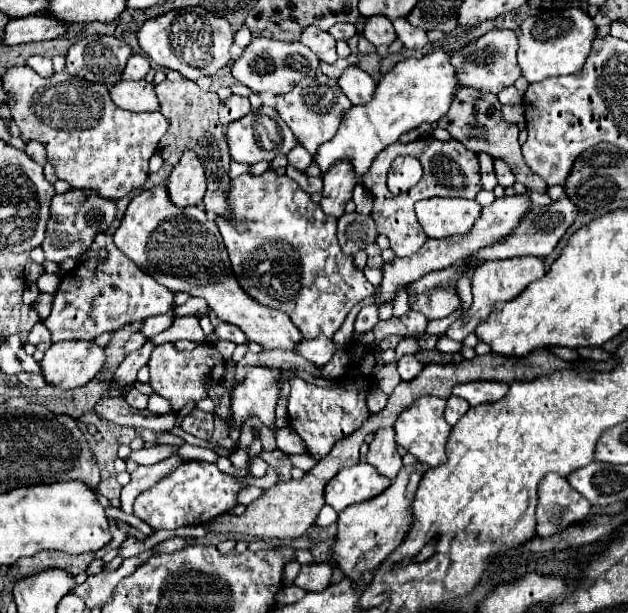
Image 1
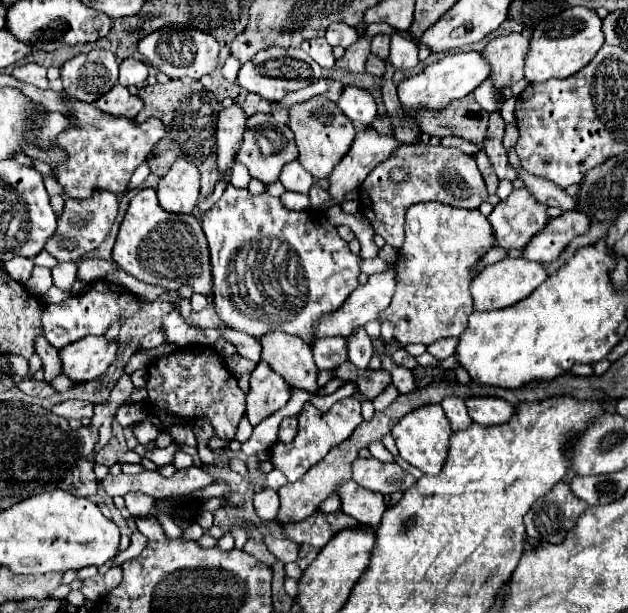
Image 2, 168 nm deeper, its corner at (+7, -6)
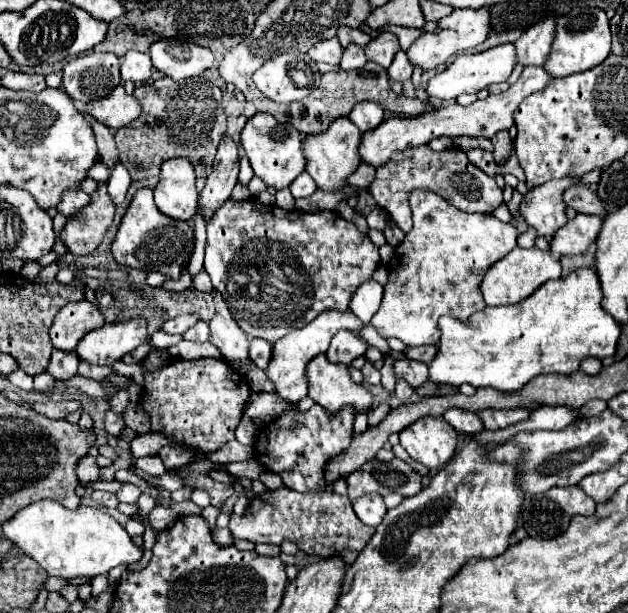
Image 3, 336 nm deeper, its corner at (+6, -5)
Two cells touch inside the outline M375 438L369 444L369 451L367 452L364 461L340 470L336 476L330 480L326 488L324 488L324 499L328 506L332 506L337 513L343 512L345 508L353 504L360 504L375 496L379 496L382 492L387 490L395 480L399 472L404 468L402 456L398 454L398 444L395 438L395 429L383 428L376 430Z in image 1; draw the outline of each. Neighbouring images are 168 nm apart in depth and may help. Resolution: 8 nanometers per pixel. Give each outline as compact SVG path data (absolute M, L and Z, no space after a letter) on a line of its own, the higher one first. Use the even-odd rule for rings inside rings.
M392 427L376 430L374 436L371 444L368 445L369 451L364 461L372 468L376 468L380 476L385 476L391 481L395 480L404 468L402 456L397 451L395 429Z
M365 461L340 470L324 488L324 499L337 513L353 504L360 504L387 490L392 481L380 476L376 468Z

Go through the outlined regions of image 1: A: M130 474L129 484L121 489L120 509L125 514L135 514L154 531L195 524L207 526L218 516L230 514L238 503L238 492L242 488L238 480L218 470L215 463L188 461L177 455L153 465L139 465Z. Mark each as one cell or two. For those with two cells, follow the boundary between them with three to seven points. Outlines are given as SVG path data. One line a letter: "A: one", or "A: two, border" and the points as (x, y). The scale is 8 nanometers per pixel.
A: two, border (187, 461), (145, 489), (134, 500), (133, 512)

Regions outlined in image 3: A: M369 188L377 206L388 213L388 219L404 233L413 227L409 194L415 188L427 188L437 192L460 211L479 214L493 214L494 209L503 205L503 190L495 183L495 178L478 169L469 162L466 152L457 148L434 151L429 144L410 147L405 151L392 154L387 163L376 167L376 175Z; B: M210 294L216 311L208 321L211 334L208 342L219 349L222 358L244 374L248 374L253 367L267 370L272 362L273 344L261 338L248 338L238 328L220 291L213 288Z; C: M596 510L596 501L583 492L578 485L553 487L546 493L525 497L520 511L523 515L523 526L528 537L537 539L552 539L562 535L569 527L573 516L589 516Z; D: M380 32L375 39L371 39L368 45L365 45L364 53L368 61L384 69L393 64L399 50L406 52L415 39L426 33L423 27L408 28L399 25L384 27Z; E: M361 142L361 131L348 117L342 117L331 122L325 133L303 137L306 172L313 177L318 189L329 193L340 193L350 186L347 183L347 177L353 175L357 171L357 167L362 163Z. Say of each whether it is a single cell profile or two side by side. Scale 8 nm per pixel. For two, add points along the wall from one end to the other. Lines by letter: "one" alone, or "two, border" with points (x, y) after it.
A: one
B: two, border (250, 338), (248, 352), (253, 366)
C: one
D: two, border (382, 30), (388, 29), (398, 40), (401, 49)
E: one

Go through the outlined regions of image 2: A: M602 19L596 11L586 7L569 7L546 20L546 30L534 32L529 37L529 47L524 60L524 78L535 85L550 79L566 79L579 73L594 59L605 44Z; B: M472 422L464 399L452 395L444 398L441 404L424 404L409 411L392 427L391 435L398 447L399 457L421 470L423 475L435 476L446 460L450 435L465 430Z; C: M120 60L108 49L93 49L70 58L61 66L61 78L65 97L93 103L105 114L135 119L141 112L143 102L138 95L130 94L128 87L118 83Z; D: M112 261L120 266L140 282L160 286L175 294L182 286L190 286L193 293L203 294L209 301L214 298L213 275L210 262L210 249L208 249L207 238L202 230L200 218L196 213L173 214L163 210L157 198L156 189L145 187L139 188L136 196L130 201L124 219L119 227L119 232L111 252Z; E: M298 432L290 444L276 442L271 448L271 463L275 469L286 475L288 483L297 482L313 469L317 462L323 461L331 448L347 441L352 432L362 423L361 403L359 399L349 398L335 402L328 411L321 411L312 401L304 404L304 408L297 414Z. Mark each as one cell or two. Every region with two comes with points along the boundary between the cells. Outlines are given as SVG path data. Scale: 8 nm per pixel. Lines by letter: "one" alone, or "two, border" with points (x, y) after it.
A: one
B: two, border (441, 404), (443, 414), (453, 431)
C: two, border (116, 84), (104, 93), (93, 103)
D: one
E: one

